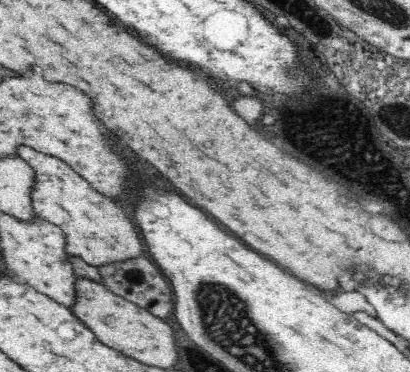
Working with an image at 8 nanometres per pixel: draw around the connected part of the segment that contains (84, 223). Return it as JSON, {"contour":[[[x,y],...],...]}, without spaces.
{"contour":[[[18,147],[18,155],[32,165],[34,169],[34,189],[31,191],[32,207],[36,216],[40,216],[48,220],[48,222],[56,224],[64,232],[65,235],[65,251],[73,256],[78,256],[86,263],[92,266],[101,266],[110,262],[121,262],[133,257],[143,256],[142,239],[138,237],[138,231],[134,227],[134,223],[128,219],[128,215],[108,197],[96,193],[80,175],[76,175],[64,161],[50,157],[50,155],[42,155],[30,147]]]}

